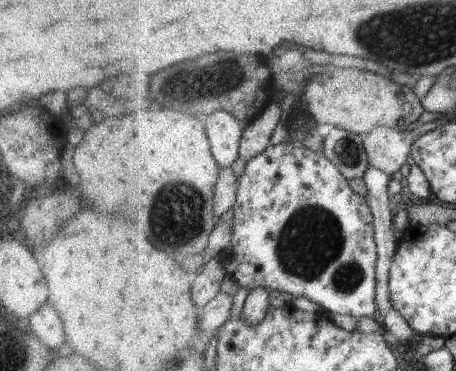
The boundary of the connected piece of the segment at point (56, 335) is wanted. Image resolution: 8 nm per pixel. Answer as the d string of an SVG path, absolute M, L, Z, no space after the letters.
M42 305L36 313L30 315L28 321L30 331L55 352L65 350L63 325L58 317L58 313L54 311L54 307L50 305Z

